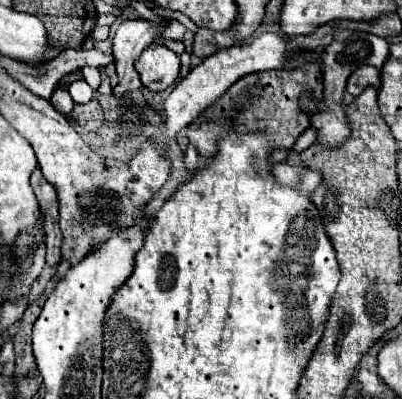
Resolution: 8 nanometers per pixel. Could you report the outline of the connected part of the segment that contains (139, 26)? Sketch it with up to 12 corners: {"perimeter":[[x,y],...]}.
{"perimeter":[[144,19],[120,23],[112,39],[114,95],[142,87],[134,61],[156,31]]}

